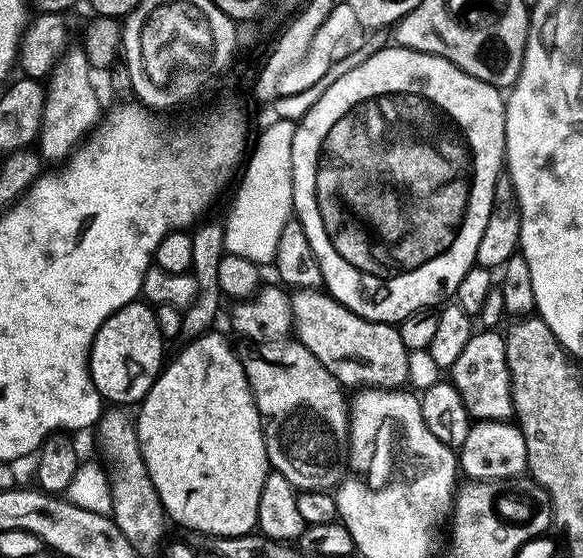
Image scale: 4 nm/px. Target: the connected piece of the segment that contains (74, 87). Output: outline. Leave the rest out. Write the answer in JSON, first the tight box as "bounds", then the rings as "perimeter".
{"bounds":[37,45,101,160],"perimeter":[[[71,45],[63,56],[55,62],[45,83],[43,97],[43,124],[39,127],[37,150],[44,160],[66,160],[67,156],[87,138],[101,118],[99,95],[95,92],[95,83],[91,80],[93,68],[82,46]]]}

